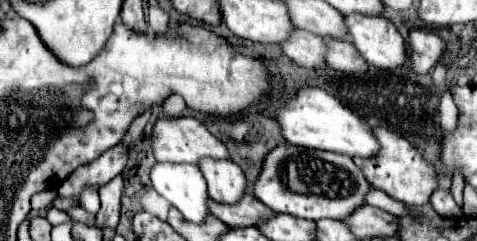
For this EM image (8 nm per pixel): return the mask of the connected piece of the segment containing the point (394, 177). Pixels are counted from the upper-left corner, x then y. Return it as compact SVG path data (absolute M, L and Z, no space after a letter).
M376 128L374 130L382 150L374 158L354 158L358 168L364 168L366 162L366 180L378 188L384 190L390 198L404 202L406 206L424 206L430 202L432 192L438 188L438 172L436 168L424 160L424 156L402 136L386 130L386 128Z

